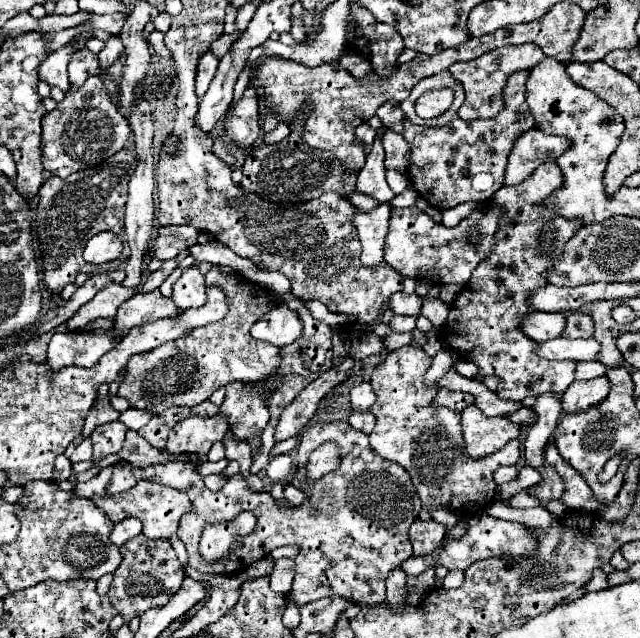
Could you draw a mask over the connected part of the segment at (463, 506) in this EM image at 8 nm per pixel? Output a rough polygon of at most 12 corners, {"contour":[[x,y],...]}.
{"contour":[[416,346],[372,374],[370,446],[404,466],[420,520],[444,506],[482,514],[510,440],[466,458],[460,414],[422,386],[432,358]]}

